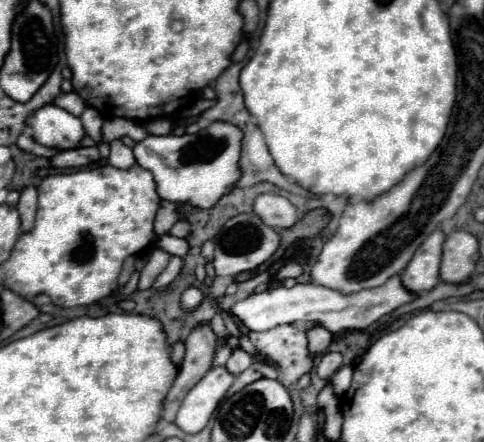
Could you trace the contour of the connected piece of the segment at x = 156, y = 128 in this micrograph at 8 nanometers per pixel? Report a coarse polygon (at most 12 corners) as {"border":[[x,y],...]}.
{"border":[[152,119],[146,125],[152,135],[168,135],[172,123],[168,119]]}

